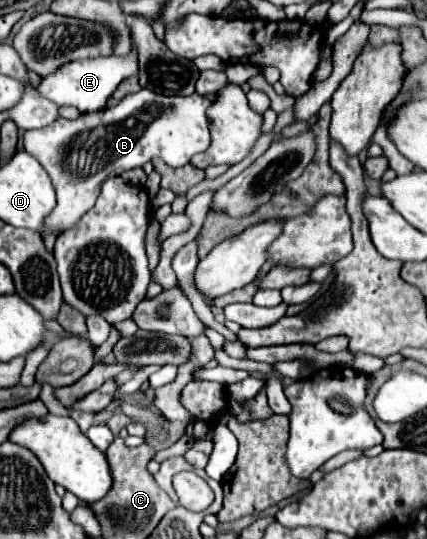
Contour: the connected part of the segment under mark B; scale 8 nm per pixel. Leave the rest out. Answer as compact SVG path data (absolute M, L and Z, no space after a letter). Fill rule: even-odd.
M141 88L135 94L127 94L117 106L105 108L99 112L87 112L81 114L77 120L67 120L67 118L57 118L57 122L39 128L39 130L27 130L23 136L25 150L39 160L39 164L47 170L47 174L53 180L55 192L57 192L57 206L49 214L47 228L57 228L59 232L67 230L69 226L77 224L79 218L95 204L101 184L113 174L119 176L127 170L141 168L145 162L151 162L153 158L161 158L167 166L177 168L189 164L189 160L207 150L207 144L211 144L211 134L209 134L209 122L207 122L207 108L211 106L211 98L201 96L201 94L191 94L191 96L161 96L155 94L147 88ZM151 106L157 108L157 116L151 118L147 126L141 126L137 122L139 114L149 114Z

